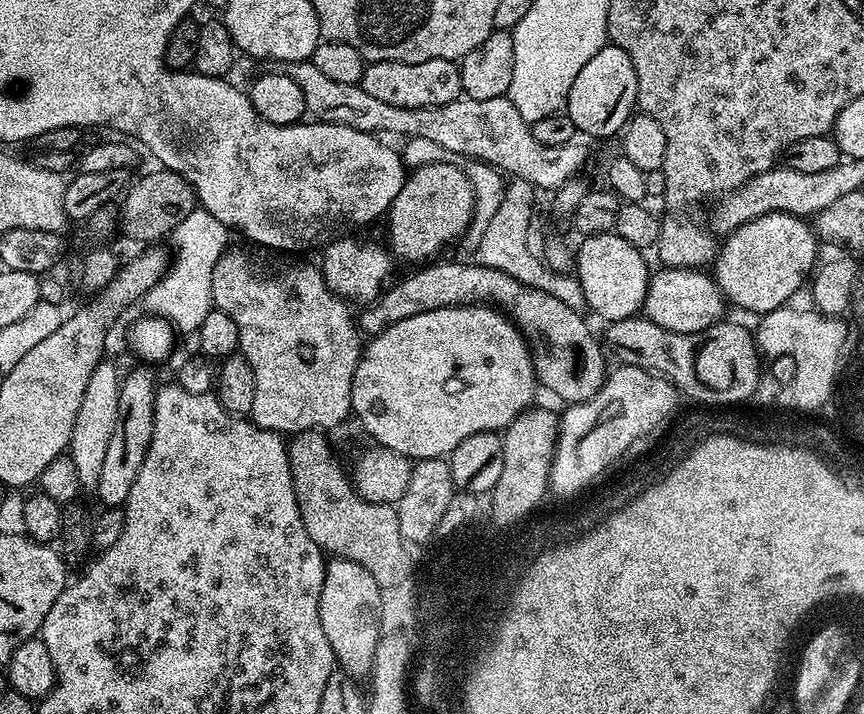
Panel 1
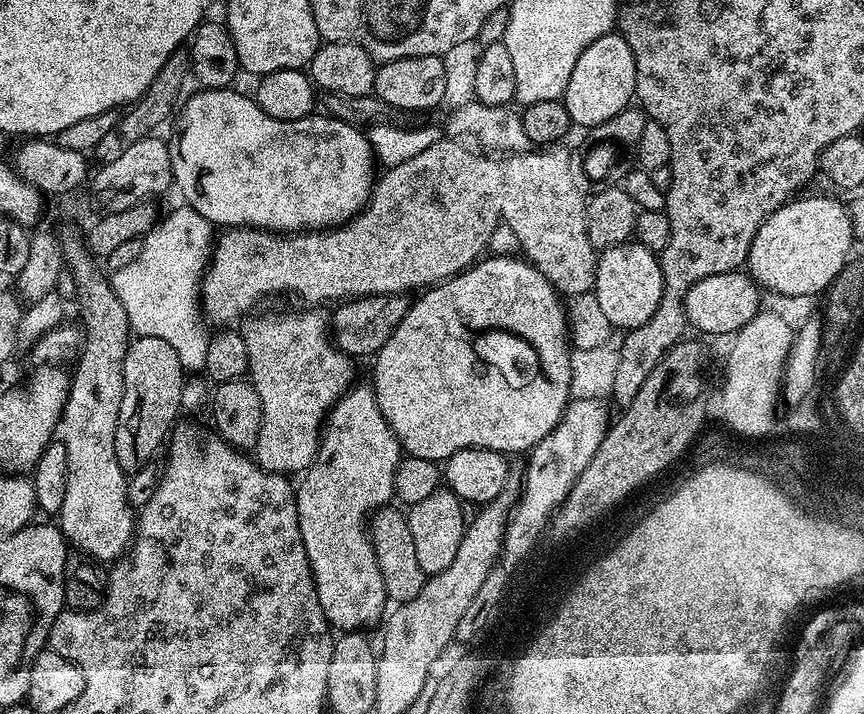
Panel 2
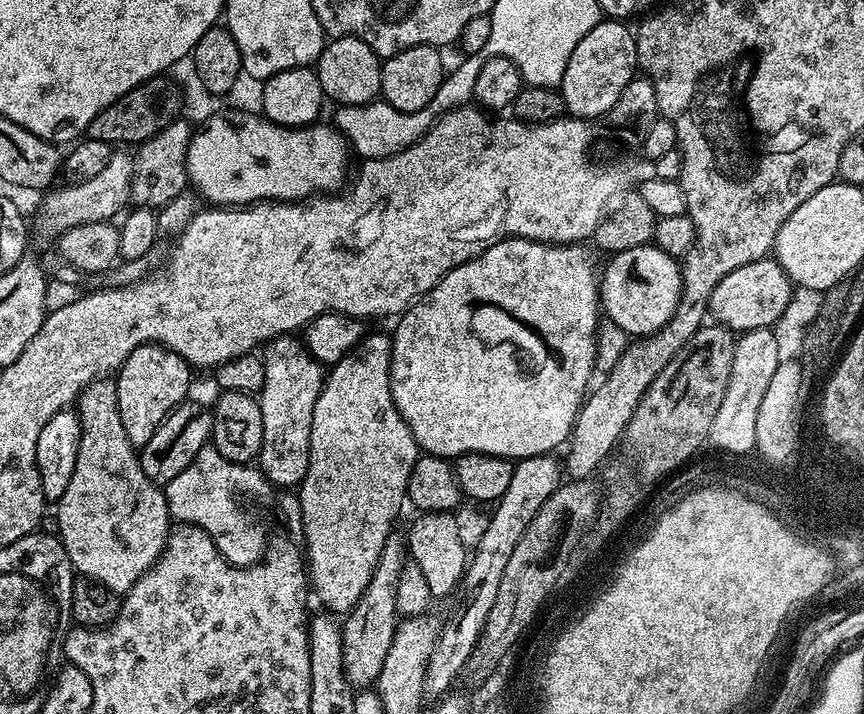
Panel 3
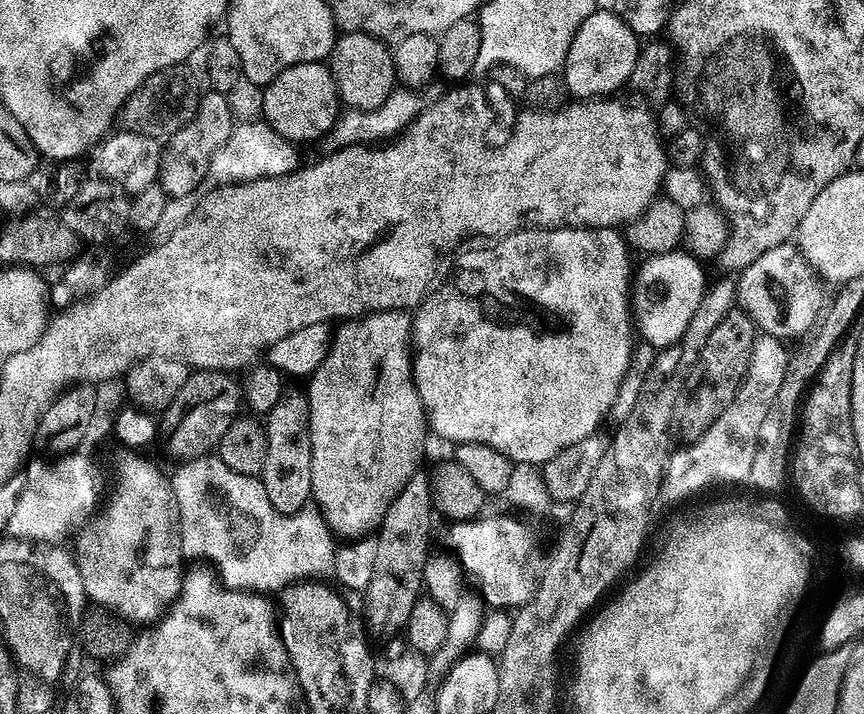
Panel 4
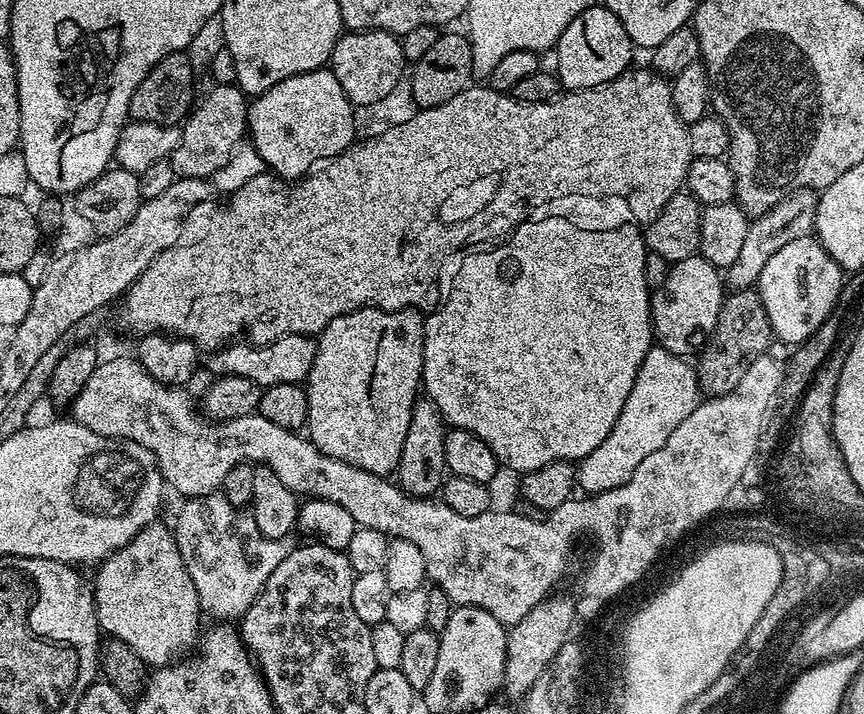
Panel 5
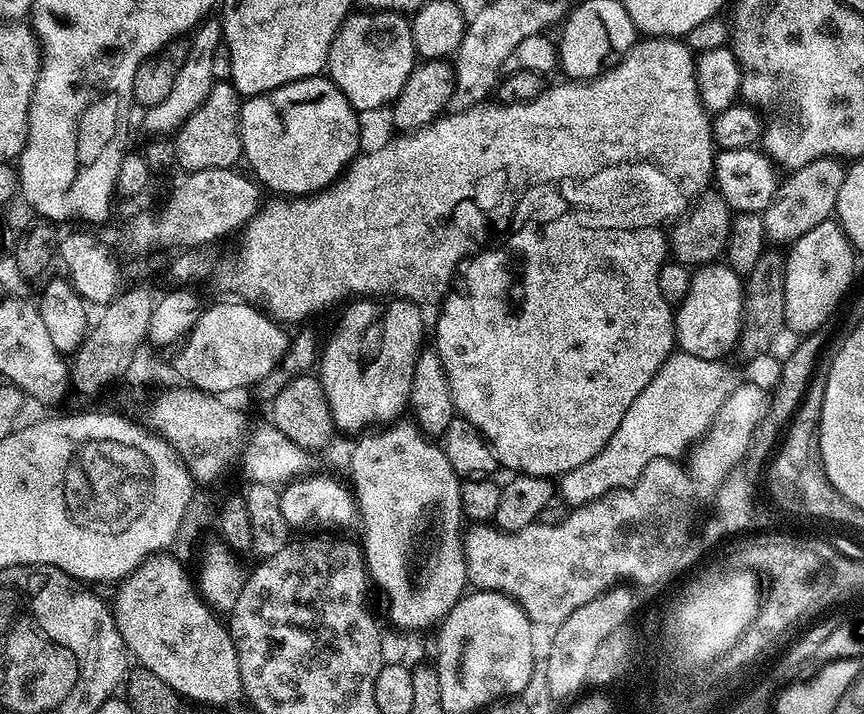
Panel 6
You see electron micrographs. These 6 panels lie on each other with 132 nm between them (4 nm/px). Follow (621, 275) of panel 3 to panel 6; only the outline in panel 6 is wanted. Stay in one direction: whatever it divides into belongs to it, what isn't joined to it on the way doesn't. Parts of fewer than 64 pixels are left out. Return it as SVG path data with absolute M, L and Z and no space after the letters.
M713 262L695 269L684 297L674 308L676 344L679 351L694 354L694 358L725 359L728 351L737 347L740 339L740 319L744 309L742 277L724 262Z

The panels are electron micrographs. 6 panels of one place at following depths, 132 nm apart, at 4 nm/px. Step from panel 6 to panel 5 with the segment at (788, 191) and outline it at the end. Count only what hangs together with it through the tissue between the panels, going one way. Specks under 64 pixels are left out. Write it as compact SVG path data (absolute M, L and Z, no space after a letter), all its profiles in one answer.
M801 190L786 197L782 202L778 202L769 212L755 217L746 230L746 242L734 261L734 266L726 270L727 287L738 292L752 288L759 281L762 266L766 266L766 262L770 262L770 258L778 254L782 246L786 246L786 242L794 242L803 236L813 235L816 227L817 199L815 191Z

